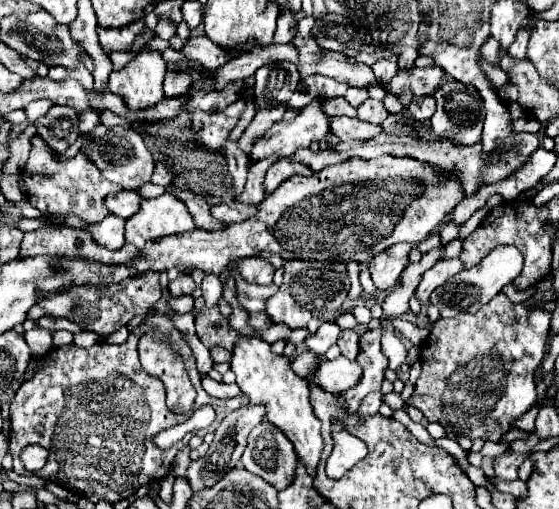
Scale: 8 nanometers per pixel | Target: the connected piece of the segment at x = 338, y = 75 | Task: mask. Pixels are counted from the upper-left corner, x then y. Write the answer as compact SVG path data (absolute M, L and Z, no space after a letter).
M313 17L301 19L297 35L291 39L291 45L299 53L297 71L301 73L301 77L323 75L323 77L337 79L339 83L357 85L357 87L377 85L371 67L367 67L347 55L339 55L335 51L325 51L323 47L319 47L315 37L311 35L313 23L315 23Z

